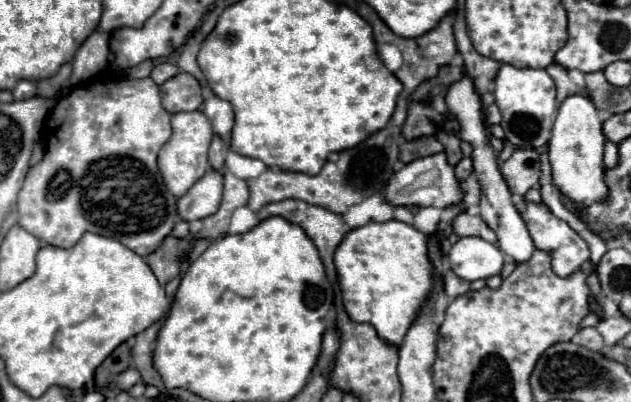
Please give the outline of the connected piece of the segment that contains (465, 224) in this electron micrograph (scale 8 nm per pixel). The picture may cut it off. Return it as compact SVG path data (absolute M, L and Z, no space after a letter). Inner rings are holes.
M460 212L454 222L452 222L452 228L458 236L478 236L478 238L484 238L486 242L492 242L496 244L496 234L494 230L488 228L488 224L480 218L480 216L472 216L472 214L466 214L466 212Z

